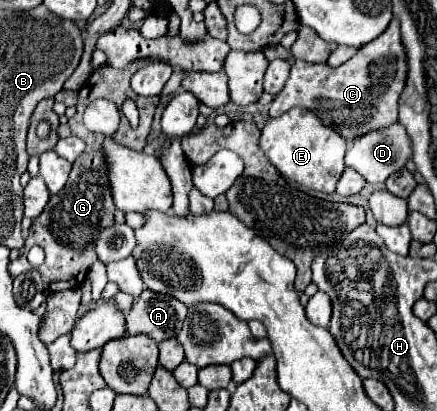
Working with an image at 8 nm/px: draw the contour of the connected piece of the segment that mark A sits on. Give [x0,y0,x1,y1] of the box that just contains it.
[125,289,187,343]

